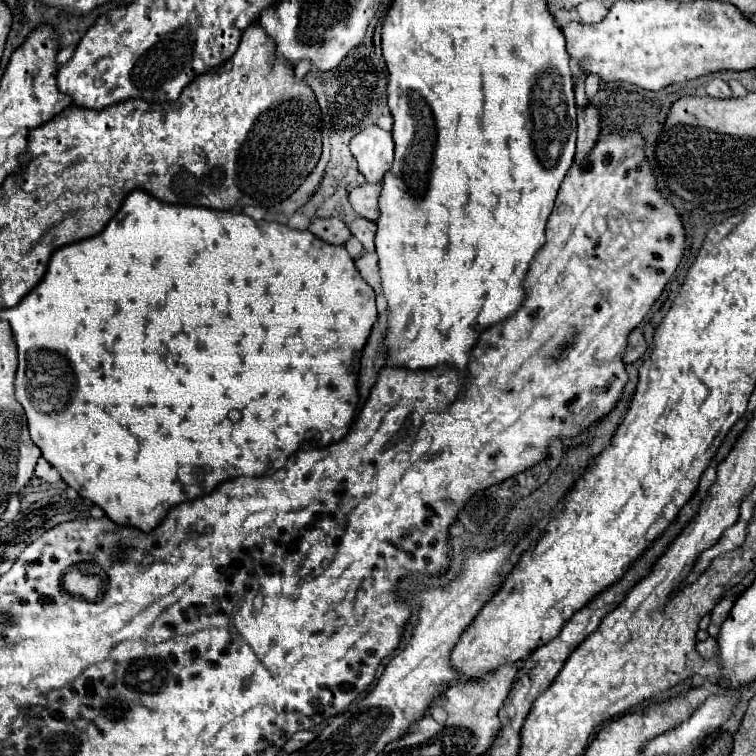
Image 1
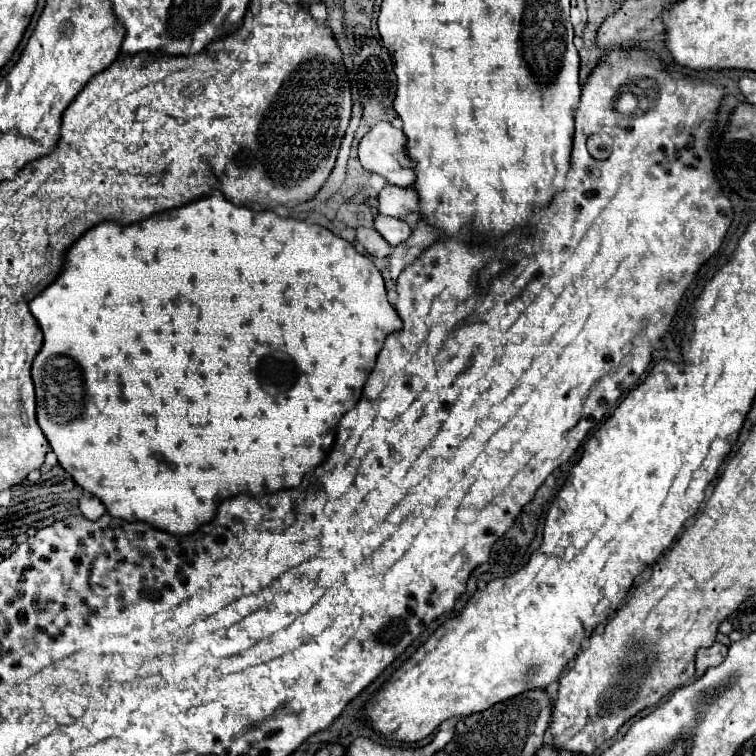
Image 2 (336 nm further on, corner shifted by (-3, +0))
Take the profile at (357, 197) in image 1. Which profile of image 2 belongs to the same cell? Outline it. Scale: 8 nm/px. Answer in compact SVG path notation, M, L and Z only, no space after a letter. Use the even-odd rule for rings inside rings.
M387 184L379 196L377 196L377 210L379 214L387 214L393 218L399 218L407 222L409 226L415 226L419 222L417 212L417 192L413 188L399 188L393 184Z

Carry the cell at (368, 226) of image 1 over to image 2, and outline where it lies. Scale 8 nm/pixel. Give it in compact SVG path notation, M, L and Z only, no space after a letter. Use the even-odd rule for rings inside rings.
M377 216L375 218L375 230L391 244L391 246L399 246L401 242L405 242L411 234L411 228L391 216Z

